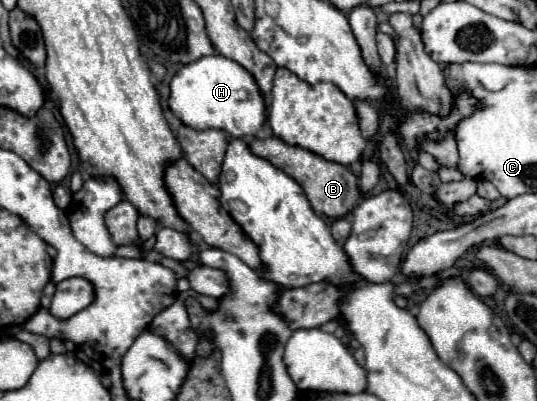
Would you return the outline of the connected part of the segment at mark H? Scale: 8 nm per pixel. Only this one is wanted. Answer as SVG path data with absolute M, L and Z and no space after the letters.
M220 54L202 56L200 60L182 66L170 82L168 106L186 126L194 130L226 130L232 138L256 136L266 120L264 96L260 94L256 80L240 64Z

